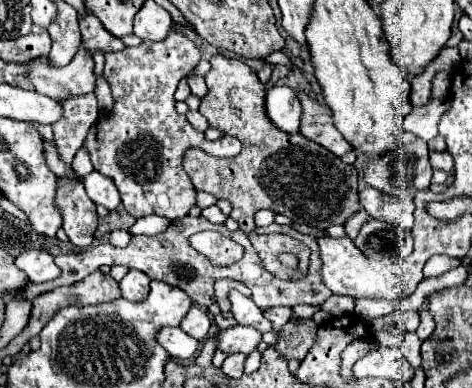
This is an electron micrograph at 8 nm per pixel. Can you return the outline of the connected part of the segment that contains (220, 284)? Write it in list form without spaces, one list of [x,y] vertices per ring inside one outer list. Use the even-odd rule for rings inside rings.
[[[224,278],[224,280],[218,280],[214,284],[214,290],[216,290],[216,302],[220,306],[222,312],[228,312],[230,310],[230,302],[228,302],[228,294],[230,290],[238,290],[240,294],[244,294],[246,297],[251,297],[251,291],[249,288],[246,288],[244,284],[236,282],[236,280],[230,280],[230,278]]]

